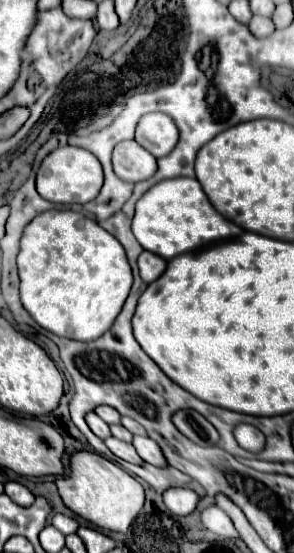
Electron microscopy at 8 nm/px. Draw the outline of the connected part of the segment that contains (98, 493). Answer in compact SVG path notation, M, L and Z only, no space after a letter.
M79 451L71 457L71 473L67 477L55 479L59 487L59 495L63 503L85 521L107 529L127 533L129 525L139 515L145 495L139 481L135 481L129 473L125 473L115 463L97 455L95 451Z

